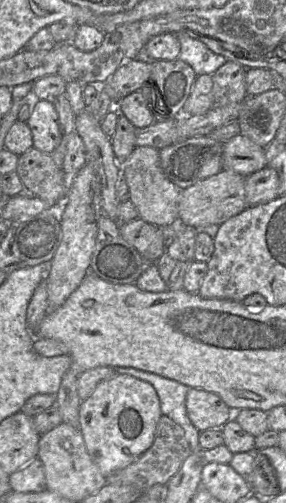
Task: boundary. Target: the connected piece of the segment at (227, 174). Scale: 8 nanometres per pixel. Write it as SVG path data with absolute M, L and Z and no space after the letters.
M230 170L200 180L191 187L181 190L178 214L184 224L199 229L207 225L218 225L241 213L248 207L245 177Z

